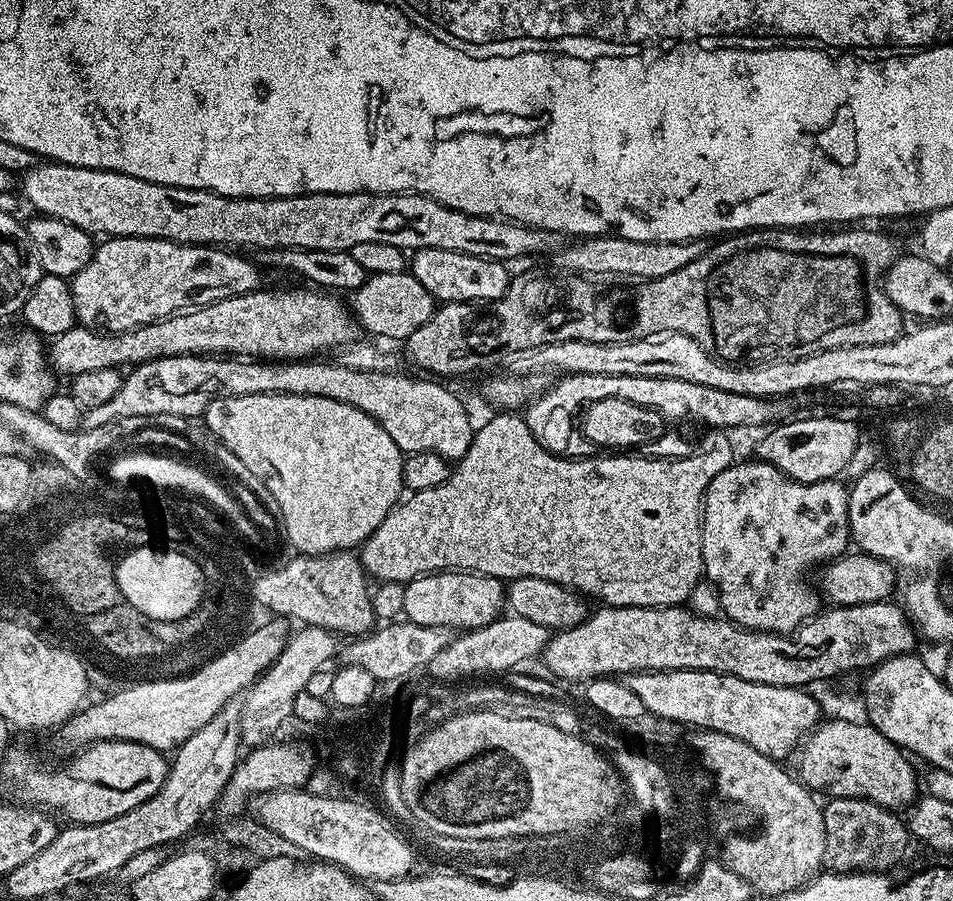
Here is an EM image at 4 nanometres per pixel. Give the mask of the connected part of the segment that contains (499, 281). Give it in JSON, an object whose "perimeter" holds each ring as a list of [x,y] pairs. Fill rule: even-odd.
{"perimeter":[[[417,248],[410,256],[410,271],[426,290],[440,304],[471,304],[473,302],[491,302],[500,300],[512,285],[513,273],[508,273],[509,265],[502,260],[491,260],[474,254],[462,254],[458,250],[438,250],[437,248]]]}

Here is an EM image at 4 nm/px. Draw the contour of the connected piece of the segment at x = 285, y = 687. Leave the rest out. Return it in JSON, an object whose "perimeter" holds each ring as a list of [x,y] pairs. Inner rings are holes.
{"perimeter":[[[304,626],[301,632],[293,631],[288,637],[282,654],[269,665],[251,687],[247,689],[245,712],[241,718],[241,745],[259,746],[272,736],[292,716],[294,698],[304,691],[306,682],[315,672],[325,667],[324,663],[336,652],[337,637],[324,628]]]}

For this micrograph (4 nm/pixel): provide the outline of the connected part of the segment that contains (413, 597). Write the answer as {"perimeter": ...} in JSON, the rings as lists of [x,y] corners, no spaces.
{"perimeter":[[[429,572],[404,585],[407,623],[418,626],[434,626],[455,630],[475,630],[494,622],[506,608],[505,581],[493,576],[481,576],[479,572]]]}

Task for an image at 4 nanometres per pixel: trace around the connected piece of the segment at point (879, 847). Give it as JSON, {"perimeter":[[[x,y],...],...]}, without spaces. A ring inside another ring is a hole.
{"perimeter":[[[837,796],[823,805],[826,826],[824,864],[834,872],[887,873],[910,845],[907,823],[895,811],[862,798]]]}

